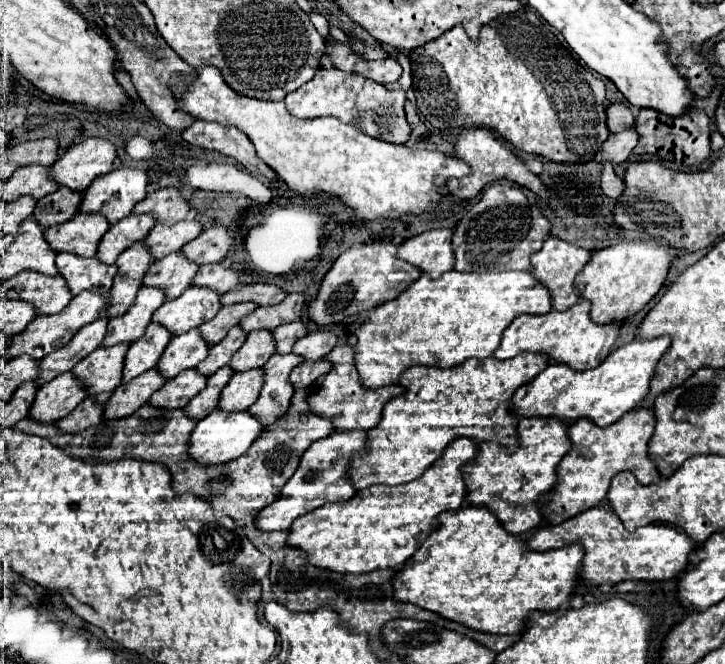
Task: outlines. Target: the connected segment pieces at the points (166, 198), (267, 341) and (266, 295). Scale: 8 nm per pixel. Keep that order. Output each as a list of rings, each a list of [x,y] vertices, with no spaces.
[[[167,186],[151,192],[143,202],[135,206],[133,212],[135,214],[151,212],[157,216],[159,222],[177,222],[177,220],[183,220],[189,210],[191,210],[191,204],[183,198],[181,190],[177,190],[175,186]]]
[[[253,330],[245,346],[235,352],[231,358],[229,366],[239,372],[239,370],[251,370],[251,368],[261,368],[265,362],[275,354],[275,338],[271,330]]]
[[[255,282],[255,284],[239,284],[235,290],[229,290],[227,294],[221,296],[221,304],[235,304],[235,302],[255,302],[259,306],[269,306],[269,304],[279,304],[285,298],[283,288],[277,284],[265,284],[265,282]]]

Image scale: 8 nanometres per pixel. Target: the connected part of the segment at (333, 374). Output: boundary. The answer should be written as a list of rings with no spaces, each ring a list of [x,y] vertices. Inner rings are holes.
[[[337,346],[335,350],[331,350],[331,354],[327,354],[327,360],[331,360],[333,368],[331,368],[329,374],[321,376],[319,380],[315,380],[309,386],[307,402],[309,402],[311,412],[331,418],[335,430],[371,430],[373,426],[379,424],[383,406],[391,398],[405,392],[401,384],[385,386],[385,388],[377,388],[377,390],[365,388],[361,384],[357,368],[355,368],[355,350],[353,350],[353,346]]]

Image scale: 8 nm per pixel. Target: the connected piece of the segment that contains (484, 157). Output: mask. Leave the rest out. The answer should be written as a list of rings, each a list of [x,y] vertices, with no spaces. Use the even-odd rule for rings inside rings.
[[[463,128],[459,132],[459,136],[457,136],[455,146],[453,146],[453,156],[471,166],[471,174],[467,174],[465,178],[449,178],[447,184],[445,184],[447,190],[457,198],[463,198],[463,200],[475,198],[487,184],[491,184],[495,180],[501,180],[501,178],[511,180],[511,182],[515,182],[519,186],[525,186],[531,192],[535,192],[537,196],[541,196],[541,198],[547,196],[547,190],[541,184],[541,180],[533,172],[529,172],[525,168],[525,164],[487,128]]]

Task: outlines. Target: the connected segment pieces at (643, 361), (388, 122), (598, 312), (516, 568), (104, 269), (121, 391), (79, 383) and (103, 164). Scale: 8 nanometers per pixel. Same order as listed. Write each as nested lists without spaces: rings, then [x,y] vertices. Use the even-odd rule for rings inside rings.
[[[671,336],[655,340],[633,340],[613,350],[597,368],[575,372],[567,364],[549,364],[535,380],[521,386],[511,400],[513,412],[519,416],[557,416],[565,420],[589,418],[597,426],[617,422],[623,414],[635,410],[649,394],[651,378],[661,354],[671,346]]]
[[[321,68],[307,84],[299,90],[289,92],[285,98],[287,110],[297,118],[317,118],[317,116],[337,116],[343,122],[359,122],[361,130],[385,142],[405,144],[409,138],[409,124],[405,120],[405,92],[387,90],[385,86],[359,78],[359,74],[347,74],[337,68]]]
[[[623,240],[603,250],[595,250],[591,262],[577,274],[575,286],[579,294],[591,300],[593,322],[623,322],[643,310],[643,306],[661,290],[673,264],[669,246],[655,240]]]
[[[463,506],[457,512],[445,512],[441,526],[419,544],[415,554],[397,570],[393,586],[395,598],[411,602],[419,608],[441,614],[443,618],[461,622],[473,630],[491,634],[519,634],[525,630],[525,618],[533,610],[557,610],[573,594],[581,582],[583,544],[575,542],[565,548],[535,552],[519,536],[509,534],[499,518],[485,506]]]
[[[59,252],[55,264],[73,294],[79,294],[81,290],[99,290],[99,294],[107,296],[113,286],[113,278],[119,272],[115,264],[105,264],[97,256],[83,258],[71,252]]]
[[[159,370],[143,372],[141,376],[133,378],[131,382],[123,382],[111,394],[105,406],[105,418],[123,418],[131,416],[139,410],[145,402],[149,402],[151,394],[165,384],[165,378]]]
[[[63,372],[51,382],[39,386],[29,416],[39,422],[57,422],[75,410],[85,396],[87,386],[83,380],[79,380],[73,372]]]
[[[87,138],[71,146],[51,166],[51,176],[71,190],[85,190],[97,176],[107,174],[117,158],[117,148],[105,138]]]

